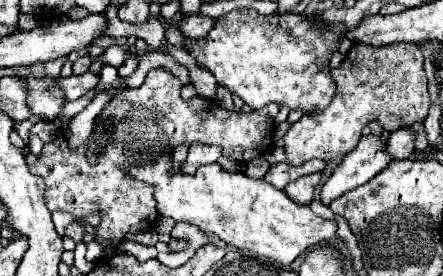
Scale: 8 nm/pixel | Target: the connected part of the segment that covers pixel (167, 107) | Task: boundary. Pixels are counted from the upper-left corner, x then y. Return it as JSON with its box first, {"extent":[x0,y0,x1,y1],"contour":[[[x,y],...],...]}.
{"extent":[30,68,278,246],"contour":[[[154,68],[148,72],[146,80],[142,86],[132,88],[132,90],[122,90],[116,96],[112,96],[112,100],[106,104],[106,108],[102,110],[100,120],[96,122],[98,126],[108,126],[108,146],[102,148],[96,164],[88,164],[86,158],[86,148],[90,144],[90,140],[76,148],[70,150],[68,148],[68,140],[64,134],[58,134],[54,140],[50,140],[48,144],[44,144],[42,154],[38,156],[38,160],[30,166],[30,172],[38,174],[44,178],[46,184],[46,206],[50,212],[62,210],[62,212],[70,212],[74,216],[84,216],[88,212],[100,210],[102,212],[102,222],[96,226],[96,240],[100,244],[108,246],[116,246],[124,240],[124,236],[128,232],[142,232],[142,230],[152,230],[158,218],[158,210],[156,210],[156,200],[154,200],[154,192],[150,188],[150,184],[144,184],[142,180],[136,180],[132,176],[128,176],[128,170],[134,164],[150,164],[156,162],[160,156],[166,156],[170,152],[174,152],[174,148],[178,144],[192,144],[194,140],[200,144],[216,144],[222,146],[222,156],[232,158],[236,162],[250,162],[252,158],[260,156],[262,152],[266,152],[272,144],[272,130],[274,130],[274,116],[278,114],[278,104],[268,104],[260,110],[252,110],[252,112],[230,112],[226,108],[222,108],[216,100],[206,100],[200,96],[194,96],[190,100],[182,100],[180,98],[180,86],[182,82],[178,78],[174,78],[168,70],[164,68]]]}

